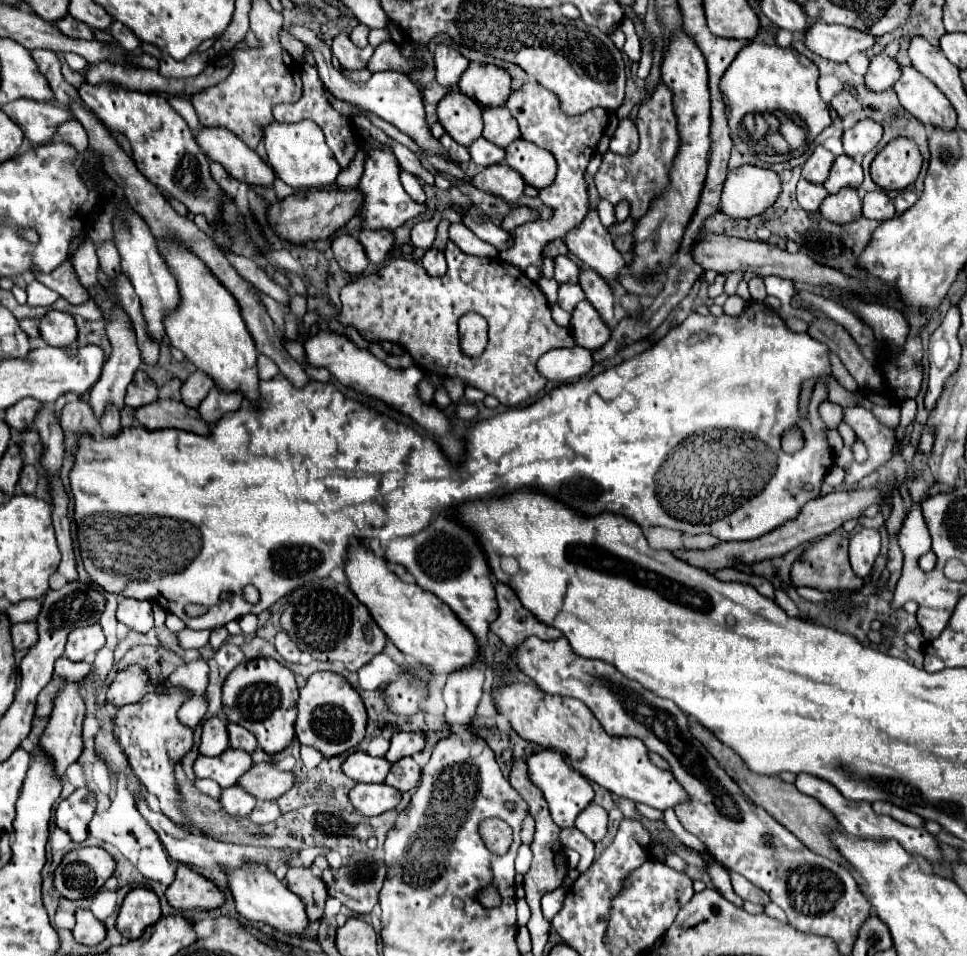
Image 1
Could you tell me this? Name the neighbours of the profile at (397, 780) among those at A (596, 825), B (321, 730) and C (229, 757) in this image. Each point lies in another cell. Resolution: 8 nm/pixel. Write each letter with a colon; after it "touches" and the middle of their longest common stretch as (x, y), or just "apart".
A: apart
B: apart
C: apart

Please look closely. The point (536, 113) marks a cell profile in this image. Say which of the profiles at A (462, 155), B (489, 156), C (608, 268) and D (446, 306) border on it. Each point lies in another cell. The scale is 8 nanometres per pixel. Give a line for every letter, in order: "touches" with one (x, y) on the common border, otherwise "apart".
A: apart
B: apart
C: touches (575, 225)
D: touches (510, 264)

